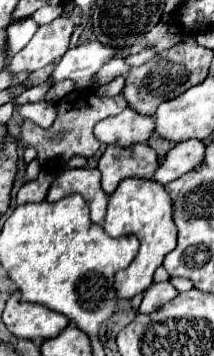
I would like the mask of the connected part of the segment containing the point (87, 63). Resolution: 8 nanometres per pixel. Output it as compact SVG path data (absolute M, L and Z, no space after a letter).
M94 39L80 43L74 49L68 49L66 55L56 61L52 73L48 75L48 81L50 85L56 85L58 81L74 79L80 83L80 89L86 89L90 77L100 69L104 61L112 59L116 51L118 49L102 45L100 41Z

